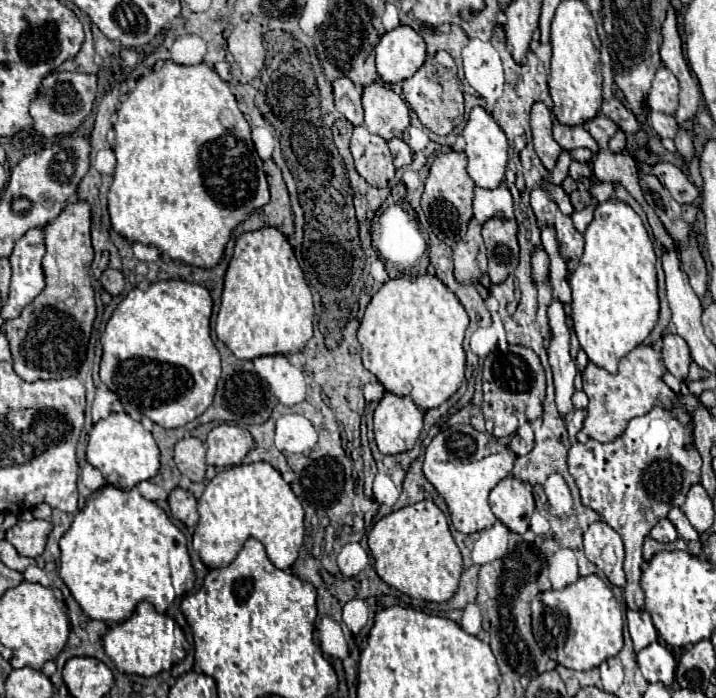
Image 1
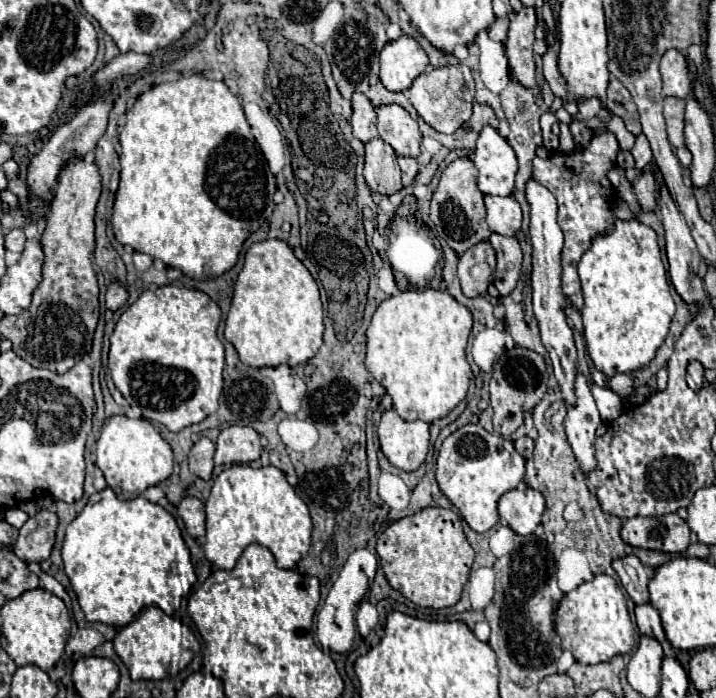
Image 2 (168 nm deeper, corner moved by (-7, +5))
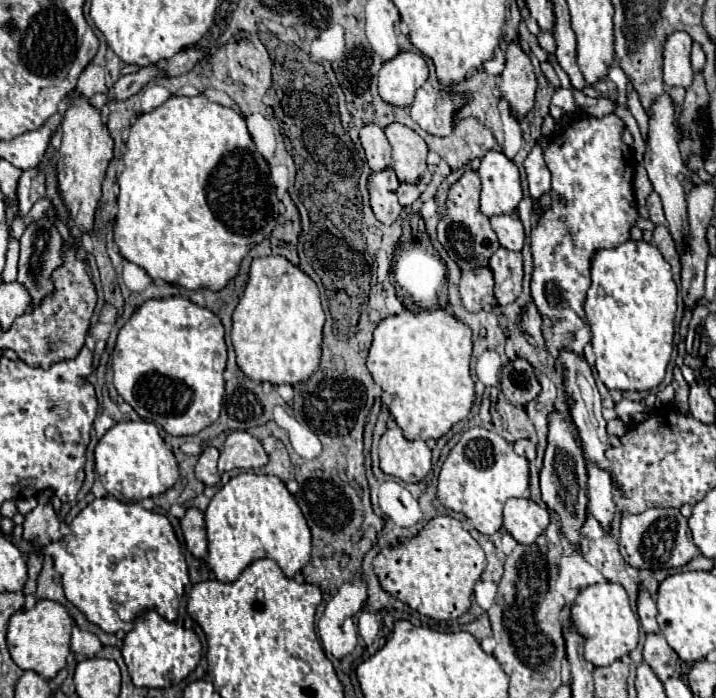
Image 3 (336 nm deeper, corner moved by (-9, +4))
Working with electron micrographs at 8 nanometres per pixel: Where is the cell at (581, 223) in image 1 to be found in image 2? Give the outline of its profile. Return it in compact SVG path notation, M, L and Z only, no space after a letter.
M643 133L637 137L635 147L631 149L631 155L633 155L633 159L635 159L635 167L637 167L637 169L643 169L645 165L651 163L651 159L653 159L651 147L649 147L649 141L647 141L647 137L645 137Z

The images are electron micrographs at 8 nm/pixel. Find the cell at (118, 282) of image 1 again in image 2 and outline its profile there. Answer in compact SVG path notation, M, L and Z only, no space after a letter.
M111 283L107 293L105 293L105 305L107 305L107 309L117 311L117 309L121 309L125 305L127 297L129 297L127 291L119 283Z

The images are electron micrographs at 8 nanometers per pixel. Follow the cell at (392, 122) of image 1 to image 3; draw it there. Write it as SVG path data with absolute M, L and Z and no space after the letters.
M389 124L385 136L393 148L393 170L401 182L417 182L427 168L427 144L405 124Z

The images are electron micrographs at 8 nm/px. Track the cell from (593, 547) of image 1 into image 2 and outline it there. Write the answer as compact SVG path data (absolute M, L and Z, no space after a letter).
M635 555L613 561L613 569L617 571L623 587L627 589L627 593L635 605L649 603L649 591L647 591L649 575L645 573L645 567L641 565L641 561Z

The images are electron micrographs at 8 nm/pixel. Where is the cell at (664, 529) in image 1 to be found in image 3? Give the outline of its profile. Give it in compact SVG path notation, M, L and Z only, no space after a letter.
M649 508L641 514L625 514L619 536L621 556L635 568L677 568L699 556L699 548L691 538L687 518L677 508Z

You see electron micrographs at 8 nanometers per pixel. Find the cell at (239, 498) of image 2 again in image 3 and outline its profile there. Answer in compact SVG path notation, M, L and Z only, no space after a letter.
M237 474L209 502L205 510L209 540L207 562L221 582L233 582L257 558L271 558L285 576L293 578L311 558L311 532L301 508L277 476Z

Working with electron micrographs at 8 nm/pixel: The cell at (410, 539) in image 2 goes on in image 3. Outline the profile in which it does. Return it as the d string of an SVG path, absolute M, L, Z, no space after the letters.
M435 516L415 536L385 546L373 568L383 590L419 614L433 620L455 620L469 610L473 584L485 568L485 554L457 518Z

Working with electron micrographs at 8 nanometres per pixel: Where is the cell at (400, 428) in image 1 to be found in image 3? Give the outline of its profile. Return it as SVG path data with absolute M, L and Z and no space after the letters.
M399 426L387 428L379 442L381 470L403 482L421 482L431 470L431 448L425 440L407 440Z

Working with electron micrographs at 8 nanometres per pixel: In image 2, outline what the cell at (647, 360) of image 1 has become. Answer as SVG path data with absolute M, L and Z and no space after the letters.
M615 375L615 377L609 379L609 385L611 385L611 389L613 389L619 397L627 399L627 397L631 395L631 391L633 391L633 383L631 383L631 381L633 381L633 379L631 379L629 375Z

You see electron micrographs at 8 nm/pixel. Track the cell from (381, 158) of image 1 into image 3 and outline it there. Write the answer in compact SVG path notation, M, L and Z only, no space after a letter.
M383 168L381 172L373 172L369 178L371 184L371 208L375 212L375 216L385 222L391 224L397 220L397 216L401 214L401 204L397 200L397 188L399 188L399 180L397 174L393 172L393 168Z

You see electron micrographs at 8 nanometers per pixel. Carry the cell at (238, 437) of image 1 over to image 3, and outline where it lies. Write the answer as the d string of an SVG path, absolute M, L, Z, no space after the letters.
M235 430L227 436L219 456L219 472L227 472L233 468L261 468L265 464L267 452L255 436L241 430Z

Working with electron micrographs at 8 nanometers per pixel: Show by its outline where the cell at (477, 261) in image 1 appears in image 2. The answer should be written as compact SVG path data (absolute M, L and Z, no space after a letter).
M477 243L471 247L471 251L465 251L459 257L459 269L457 275L461 279L461 289L465 297L479 297L487 293L487 287L493 283L493 273L495 273L495 251L489 243Z

